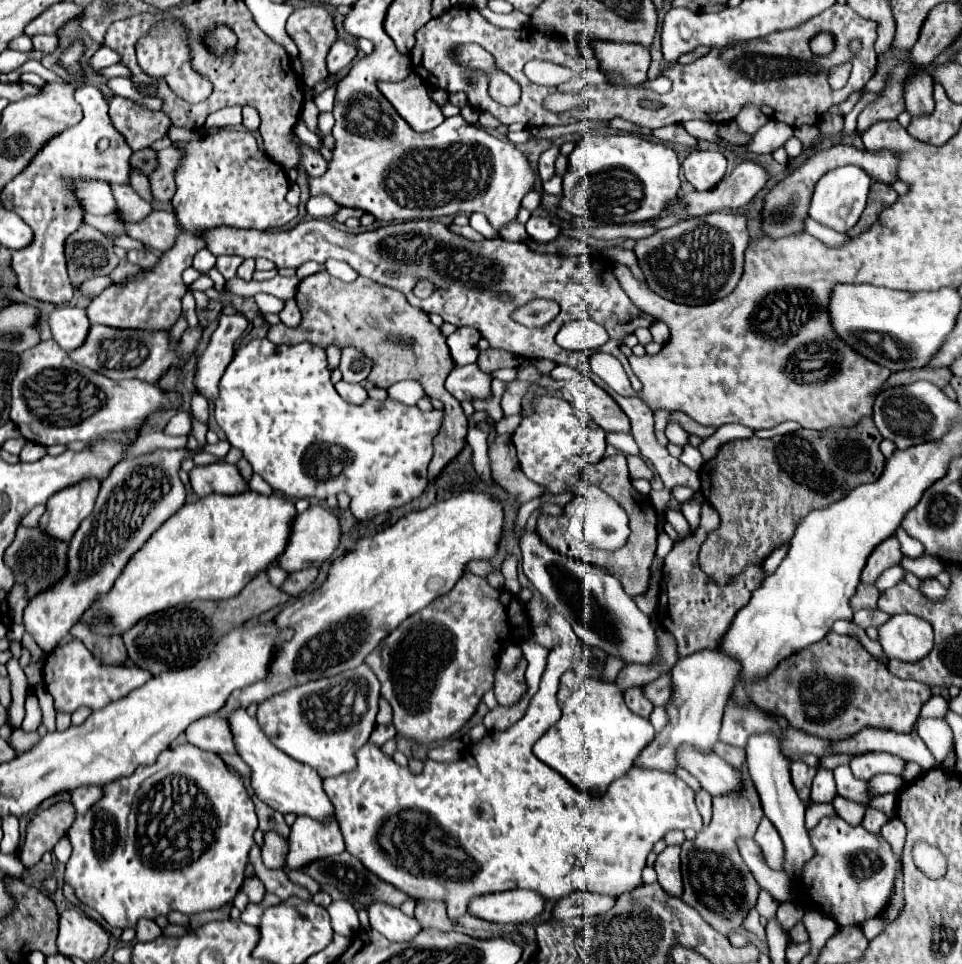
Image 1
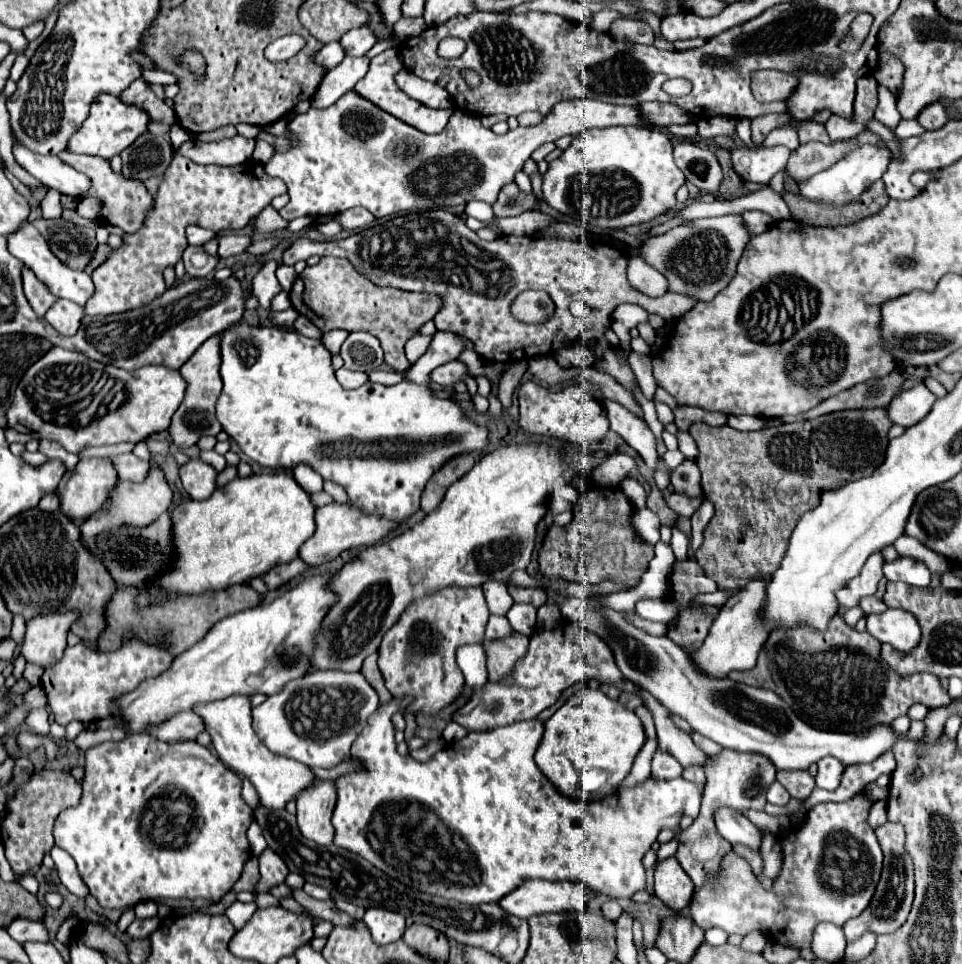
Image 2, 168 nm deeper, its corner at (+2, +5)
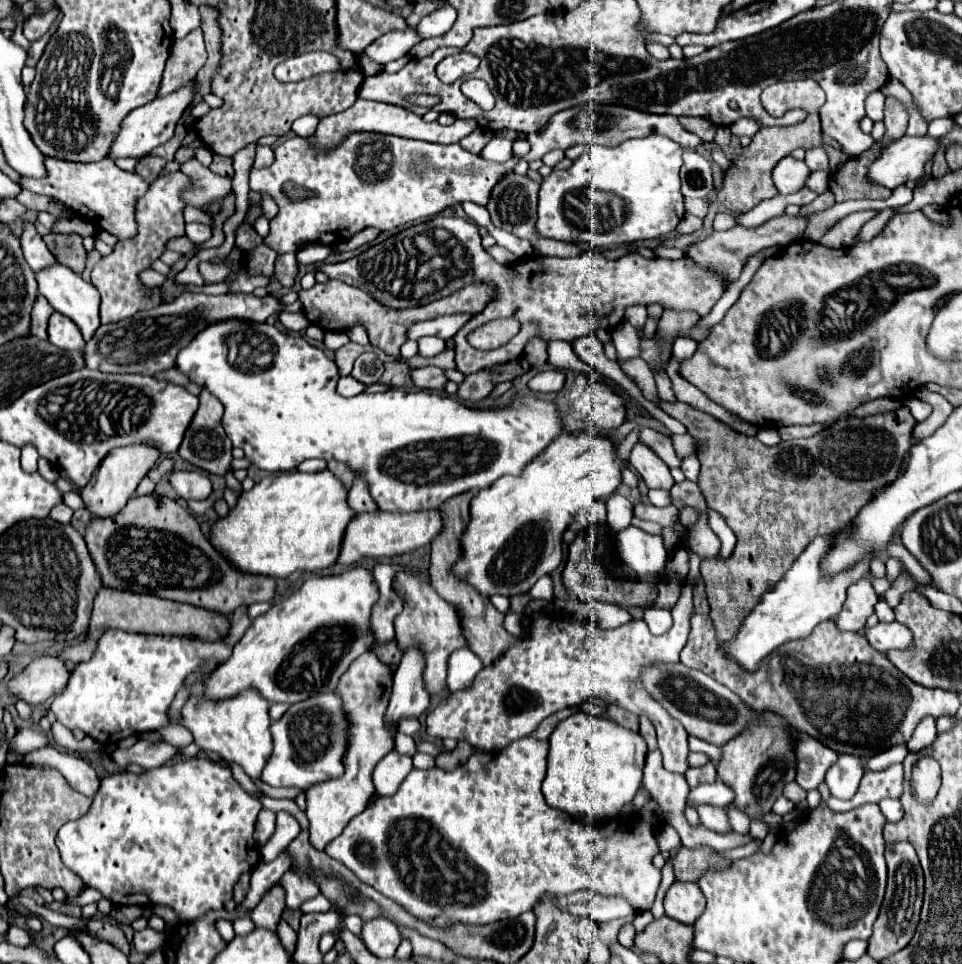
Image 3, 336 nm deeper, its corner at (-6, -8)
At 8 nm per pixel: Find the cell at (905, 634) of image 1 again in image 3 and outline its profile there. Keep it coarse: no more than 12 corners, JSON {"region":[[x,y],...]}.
{"region":[[878,622],[864,638],[878,652],[904,650],[910,630],[898,622]]}

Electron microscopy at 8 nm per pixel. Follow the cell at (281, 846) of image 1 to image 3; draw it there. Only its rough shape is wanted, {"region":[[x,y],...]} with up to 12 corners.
{"region":[[276,886],[250,912],[256,928],[276,932],[284,894]]}

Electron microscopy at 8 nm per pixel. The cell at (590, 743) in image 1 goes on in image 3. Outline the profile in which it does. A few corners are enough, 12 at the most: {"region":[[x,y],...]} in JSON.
{"region":[[586,712],[548,738],[546,802],[608,822],[642,786],[646,742]]}

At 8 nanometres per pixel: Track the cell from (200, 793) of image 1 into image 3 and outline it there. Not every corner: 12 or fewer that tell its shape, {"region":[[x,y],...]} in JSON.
{"region":[[192,758],[102,778],[62,862],[114,906],[220,910],[262,804]]}

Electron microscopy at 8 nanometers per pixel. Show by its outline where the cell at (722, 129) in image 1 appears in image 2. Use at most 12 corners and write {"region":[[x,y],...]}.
{"region":[[696,123],[668,125],[664,127],[670,135],[696,137]]}

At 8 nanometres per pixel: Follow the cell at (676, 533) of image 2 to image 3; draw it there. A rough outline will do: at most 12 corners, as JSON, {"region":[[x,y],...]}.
{"region":[[692,582],[662,636],[534,614],[428,714],[434,738],[502,750],[598,696],[648,716],[664,768],[688,734],[642,670],[678,662]]}

